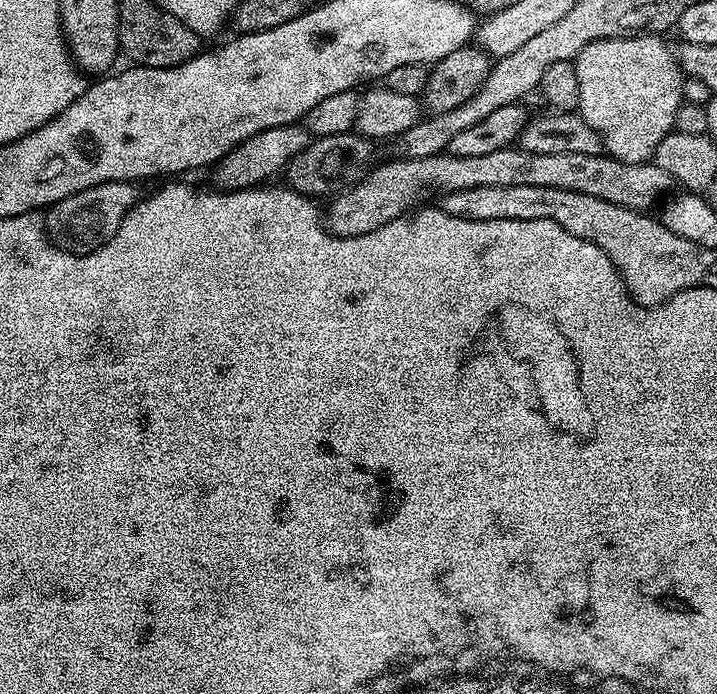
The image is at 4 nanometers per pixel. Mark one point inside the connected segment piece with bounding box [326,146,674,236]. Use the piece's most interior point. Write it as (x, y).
(393, 189)

